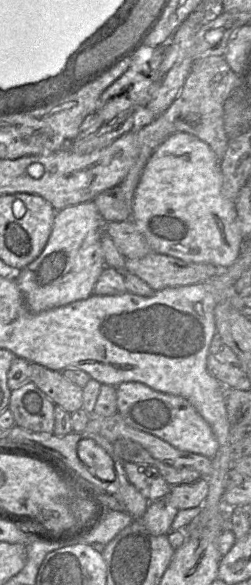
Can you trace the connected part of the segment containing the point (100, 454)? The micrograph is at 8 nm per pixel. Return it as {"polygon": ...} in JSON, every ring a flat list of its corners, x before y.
{"polygon":[[81,439,77,446,77,454,86,468,96,477,104,481,115,479,114,463,110,455,94,440]]}

